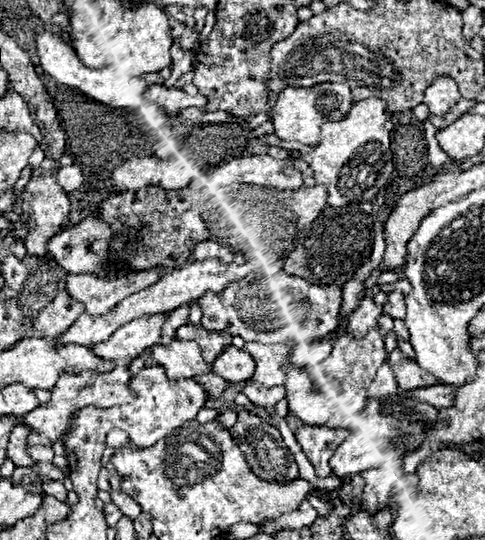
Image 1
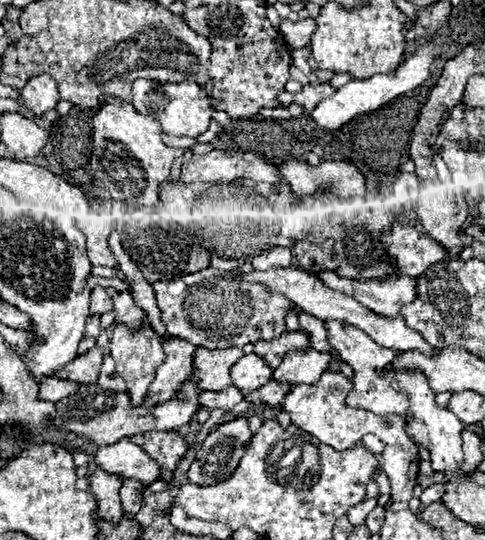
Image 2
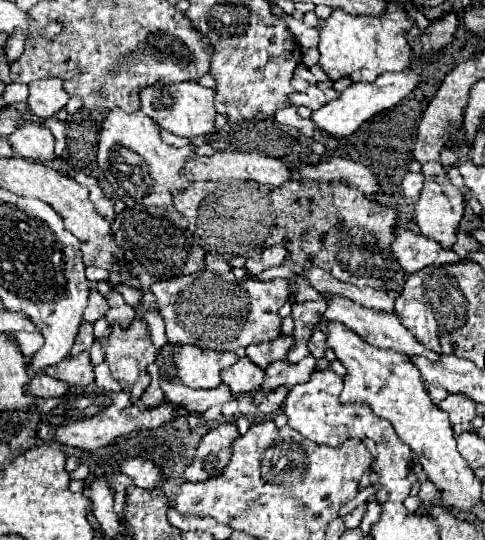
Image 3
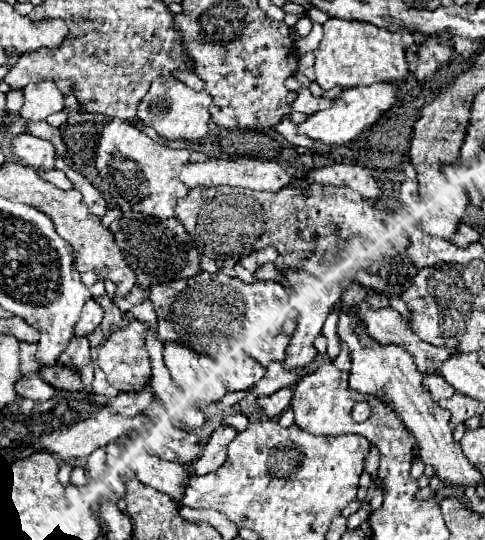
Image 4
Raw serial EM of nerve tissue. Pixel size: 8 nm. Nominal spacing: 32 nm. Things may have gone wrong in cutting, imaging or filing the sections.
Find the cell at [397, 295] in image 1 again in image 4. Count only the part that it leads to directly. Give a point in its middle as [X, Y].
[92, 315]

